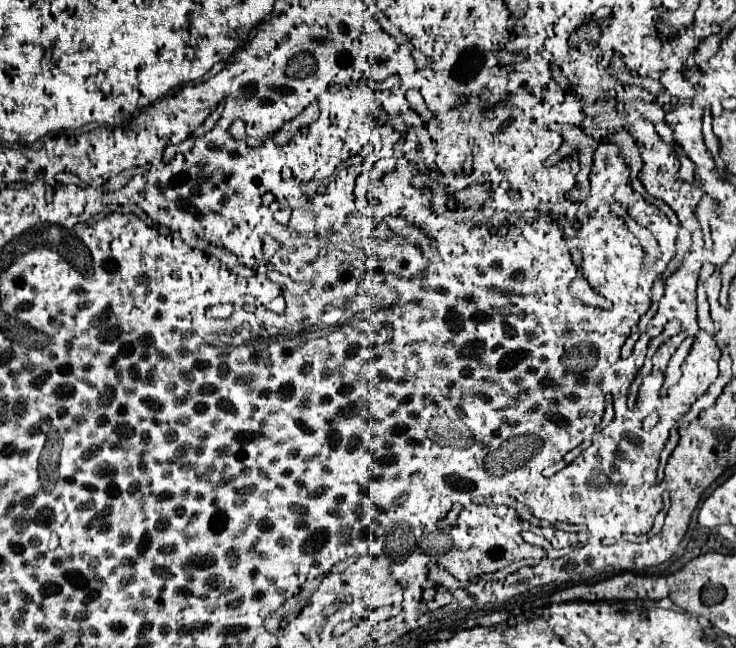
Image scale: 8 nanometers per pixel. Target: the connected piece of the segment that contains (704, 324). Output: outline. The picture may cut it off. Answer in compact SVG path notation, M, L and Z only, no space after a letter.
M701 284L698 285L697 289L697 314L698 314L698 325L700 329L709 332L713 335L713 322L709 317L709 303L705 289Z

